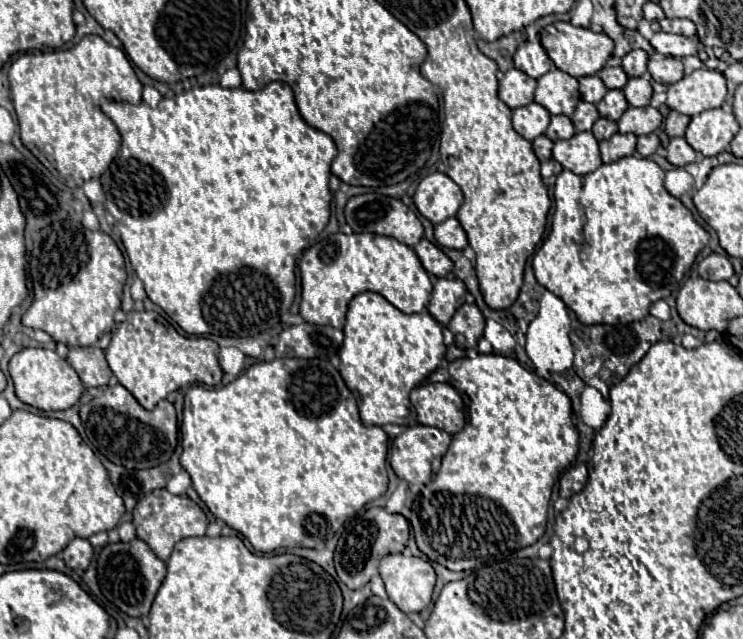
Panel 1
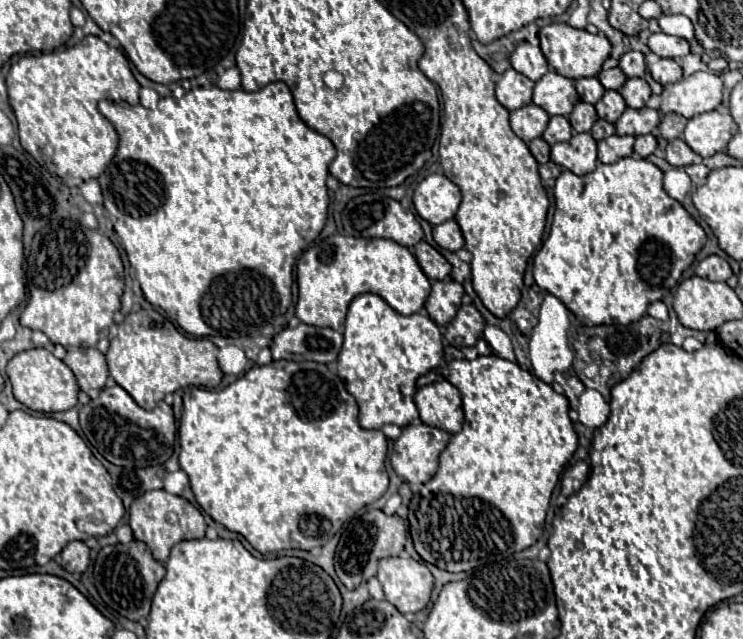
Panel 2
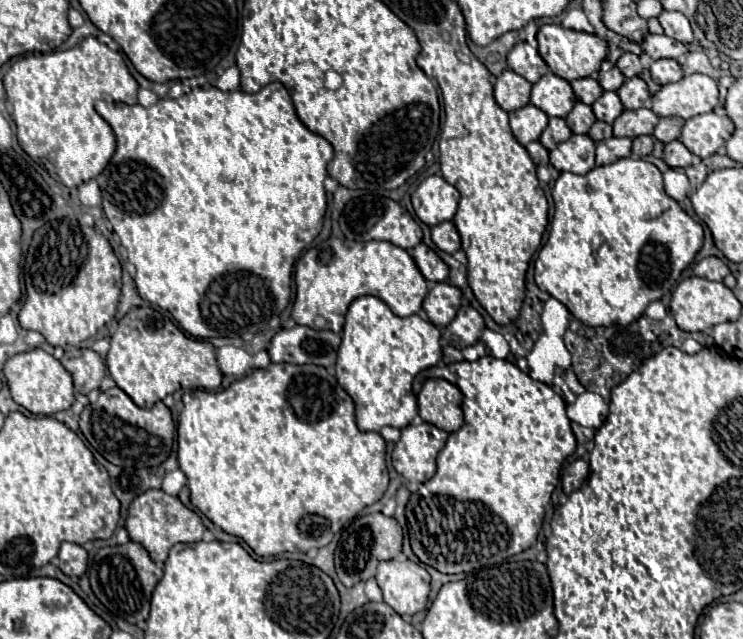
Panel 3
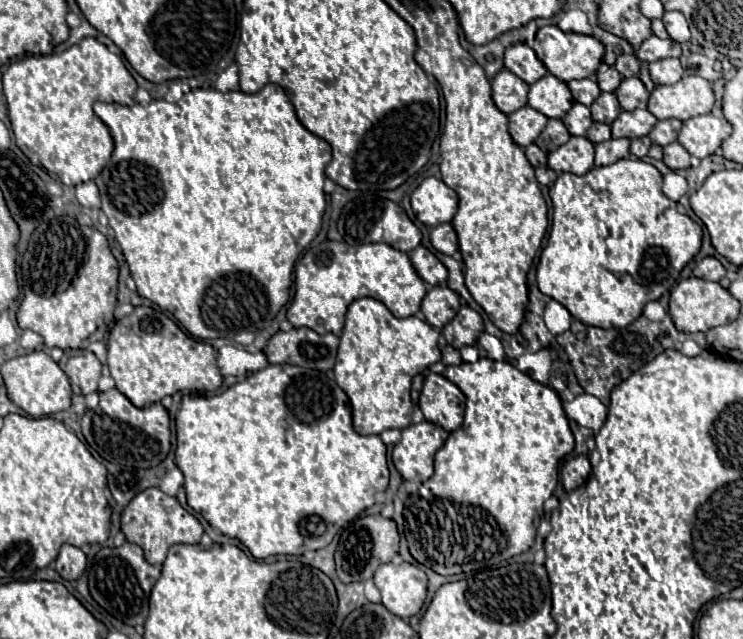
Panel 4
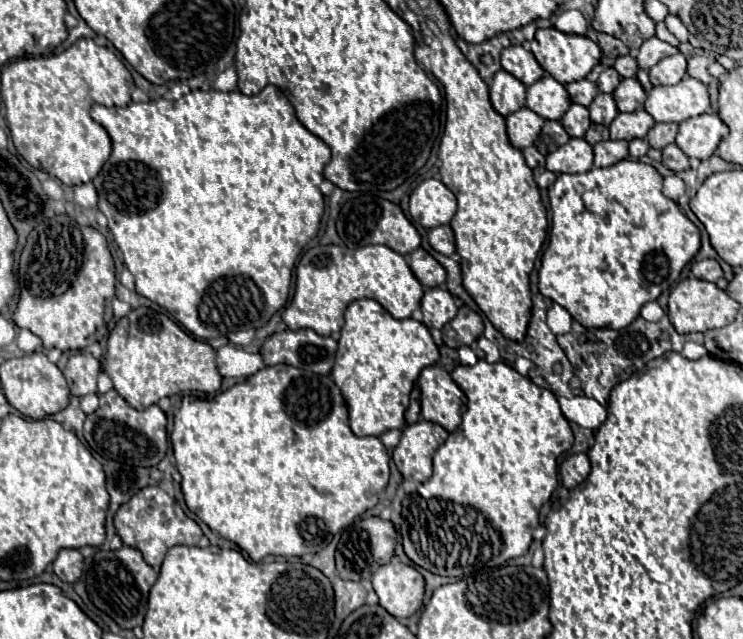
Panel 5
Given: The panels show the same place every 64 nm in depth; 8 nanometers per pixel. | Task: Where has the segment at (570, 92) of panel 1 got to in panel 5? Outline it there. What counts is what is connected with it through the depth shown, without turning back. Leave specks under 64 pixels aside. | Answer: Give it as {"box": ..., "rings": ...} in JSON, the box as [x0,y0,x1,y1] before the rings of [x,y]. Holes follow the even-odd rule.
{"box":[526,74,572,120],"rings":[[[550,74],[528,86],[526,106],[546,120],[560,120],[570,104],[572,102],[564,84],[554,80]]]}

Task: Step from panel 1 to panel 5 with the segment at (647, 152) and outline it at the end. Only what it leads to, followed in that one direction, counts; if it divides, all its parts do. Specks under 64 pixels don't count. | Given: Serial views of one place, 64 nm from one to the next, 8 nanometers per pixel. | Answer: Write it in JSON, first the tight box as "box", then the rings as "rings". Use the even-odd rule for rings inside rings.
{"box":[630,138,648,158],"rings":[[[636,138],[636,140],[632,140],[630,142],[630,156],[632,158],[640,158],[640,156],[644,156],[646,152],[648,152],[648,142],[646,142],[646,138]]]}

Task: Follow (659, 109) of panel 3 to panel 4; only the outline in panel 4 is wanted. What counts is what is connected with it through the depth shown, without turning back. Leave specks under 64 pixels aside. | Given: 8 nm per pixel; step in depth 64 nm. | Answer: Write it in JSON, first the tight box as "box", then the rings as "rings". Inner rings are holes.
{"box":[648,74,714,120],"rings":[[[684,74],[682,80],[672,86],[656,86],[648,100],[648,110],[658,120],[668,118],[688,120],[692,116],[708,114],[712,106],[714,106],[712,82],[692,74]]]}

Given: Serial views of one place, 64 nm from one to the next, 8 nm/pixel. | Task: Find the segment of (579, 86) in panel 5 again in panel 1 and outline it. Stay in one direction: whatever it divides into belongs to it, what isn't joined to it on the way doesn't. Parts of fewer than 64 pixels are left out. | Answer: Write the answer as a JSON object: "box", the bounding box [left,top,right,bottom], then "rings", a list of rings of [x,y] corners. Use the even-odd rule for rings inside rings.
{"box":[578,76,608,102],"rings":[[[582,76],[578,78],[580,82],[580,94],[582,94],[582,100],[586,102],[600,102],[604,98],[604,94],[608,92],[608,88],[604,86],[604,82],[598,78],[598,76]]]}

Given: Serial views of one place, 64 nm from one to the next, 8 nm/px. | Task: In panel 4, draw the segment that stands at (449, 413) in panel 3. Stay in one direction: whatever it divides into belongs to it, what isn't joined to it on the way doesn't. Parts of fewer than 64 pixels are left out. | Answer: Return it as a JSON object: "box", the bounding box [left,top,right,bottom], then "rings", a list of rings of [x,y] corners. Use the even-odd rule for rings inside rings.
{"box":[418,374,466,432],"rings":[[[442,374],[426,376],[418,404],[424,418],[436,426],[442,426],[446,432],[458,430],[462,426],[466,396]]]}

